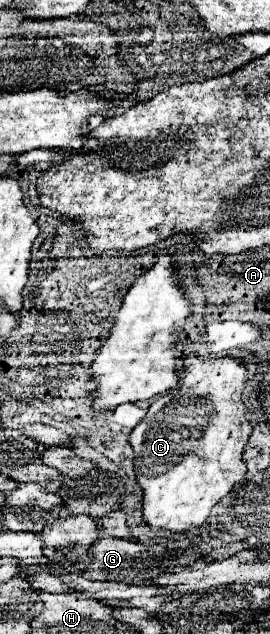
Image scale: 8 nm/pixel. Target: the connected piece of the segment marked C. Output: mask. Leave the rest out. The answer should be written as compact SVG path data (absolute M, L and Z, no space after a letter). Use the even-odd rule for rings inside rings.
M188 357L186 361L186 373L184 377L180 377L178 381L178 389L162 393L160 397L156 397L146 413L146 417L134 427L134 431L130 433L128 443L134 449L134 473L136 473L136 481L142 487L142 521L152 529L152 531L170 531L170 533L186 533L186 529L190 527L200 527L208 521L212 509L224 501L226 503L226 495L232 495L232 491L246 479L246 483L250 483L248 475L246 475L246 463L242 459L244 447L248 443L248 437L252 433L252 425L246 421L246 407L242 401L242 391L246 387L246 367L242 363L236 363L234 359L216 359L216 357L208 357L208 359L196 359L196 357Z

